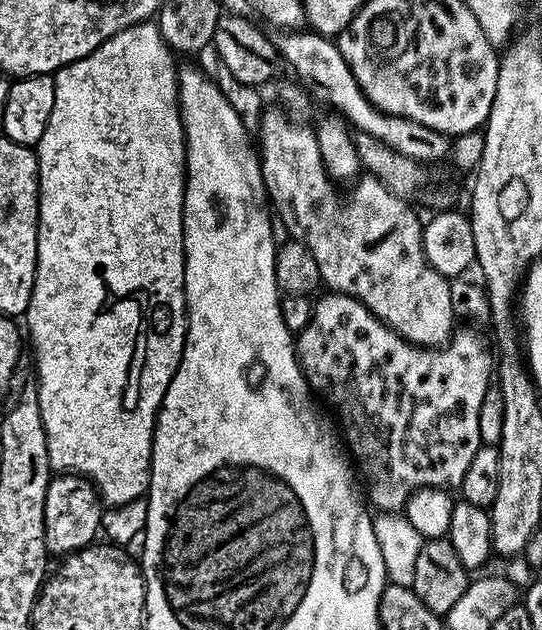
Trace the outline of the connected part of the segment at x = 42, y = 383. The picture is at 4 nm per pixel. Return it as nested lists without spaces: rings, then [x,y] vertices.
[[[146,20],[137,22],[134,26],[123,28],[115,36],[111,36],[95,52],[67,64],[63,69],[53,75],[55,84],[55,108],[51,108],[51,120],[47,120],[47,128],[43,132],[41,139],[37,141],[35,153],[37,155],[37,183],[39,192],[39,208],[37,209],[37,275],[33,281],[33,291],[31,300],[26,308],[23,321],[29,325],[27,338],[33,341],[33,346],[37,349],[37,399],[39,408],[43,416],[43,424],[47,432],[47,448],[49,449],[49,464],[54,471],[68,472],[70,474],[80,474],[83,478],[88,478],[97,487],[101,501],[106,507],[112,508],[122,506],[128,502],[135,501],[136,498],[145,498],[149,488],[149,469],[153,463],[153,429],[157,427],[157,413],[161,411],[161,401],[175,376],[178,364],[181,363],[181,353],[185,347],[185,245],[183,244],[183,196],[185,195],[185,133],[181,123],[181,109],[177,103],[177,71],[178,63],[173,63],[175,59],[174,51],[169,49],[168,44],[163,40],[161,30],[157,27],[156,21]]]

